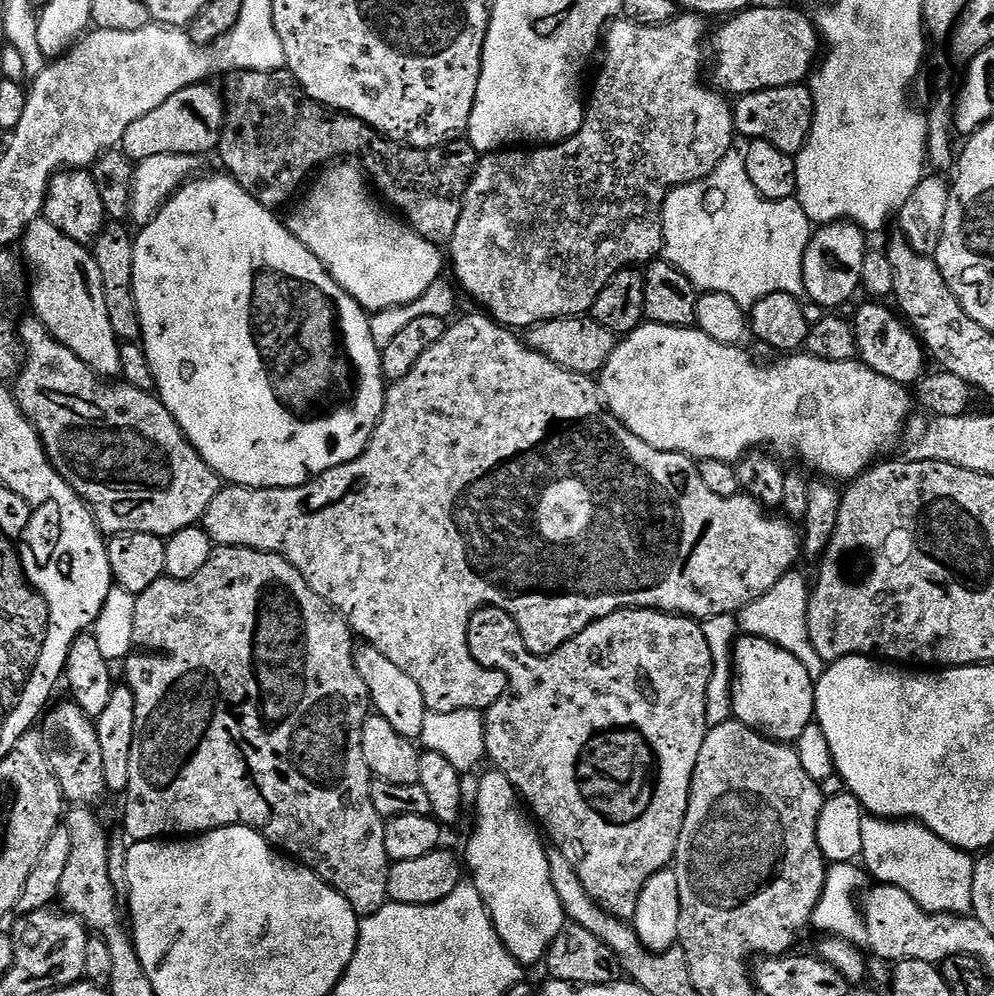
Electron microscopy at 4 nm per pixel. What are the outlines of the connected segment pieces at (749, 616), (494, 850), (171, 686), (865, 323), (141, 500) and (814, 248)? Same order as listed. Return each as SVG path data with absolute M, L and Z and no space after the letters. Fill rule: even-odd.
M799 571L787 572L762 598L750 602L738 614L738 628L743 635L757 636L778 645L786 654L794 654L802 666L806 666L806 674L810 674L813 682L822 678L826 661L820 657L818 650L814 650L814 642L810 642L808 629L808 597L810 595L809 581L804 581L798 574Z
M489 770L476 788L476 829L468 840L466 868L467 871L468 868L472 871L471 883L476 885L478 894L482 894L482 902L492 915L492 925L496 927L498 938L502 938L506 950L510 950L510 954L521 966L540 964L551 944L558 938L559 932L565 928L566 917L562 902L558 902L558 893L554 891L554 882L550 882L548 848L542 839L541 829L533 823L529 813L522 807L510 778L495 770Z
M217 547L213 551L210 562L206 562L206 566L202 566L202 570L198 570L198 574L194 574L194 578L186 578L185 580L170 580L162 578L158 582L154 582L154 586L150 586L150 590L146 590L140 596L136 597L136 605L134 606L134 632L132 646L134 651L123 661L124 676L126 686L134 694L134 746L130 746L130 782L128 790L123 797L124 800L124 832L123 835L129 841L137 840L159 840L161 838L195 838L205 832L212 832L215 828L229 828L230 826L246 826L252 828L256 832L264 833L268 843L273 848L287 854L291 859L301 863L305 868L319 874L323 880L334 890L338 890L338 894L342 894L342 898L346 898L346 902L350 902L350 906L356 911L356 915L363 918L372 916L378 910L382 910L385 904L389 903L388 898L388 870L390 861L386 854L386 838L384 837L385 817L378 814L378 810L374 810L374 802L372 801L372 782L373 774L366 766L366 758L362 758L362 726L364 720L370 714L370 701L368 699L368 687L362 678L362 674L358 674L358 670L354 666L354 633L349 628L342 617L340 617L325 600L318 598L318 594L314 594L314 590L310 590L310 586L306 582L306 578L302 578L302 574L298 574L298 570L294 566L290 566L290 562L286 562L286 558L282 558L278 554L270 554L269 552L259 552L253 548L226 548Z
M868 302L856 312L854 327L856 331L857 353L860 363L870 370L882 374L882 378L890 378L905 386L916 386L926 375L924 360L926 349L919 336L891 307L883 308L883 303Z
M29 318L29 320L23 321L21 319L18 324L18 335L22 345L22 363L14 381L16 405L20 407L22 415L31 422L34 430L40 435L44 452L48 455L48 461L52 463L56 473L88 505L88 509L91 510L92 517L96 519L96 525L100 527L101 533L113 537L120 536L124 532L141 532L142 534L154 534L155 536L167 538L173 536L178 530L186 530L199 525L204 519L204 512L210 506L210 502L220 493L222 481L220 475L198 455L192 443L184 437L178 422L170 414L170 410L166 410L166 406L159 396L152 392L143 392L123 382L109 382L94 370L90 370L90 366L86 366L86 362L82 362L82 358L78 358L78 354L66 350L66 346L59 344L49 334L41 320Z
M847 222L825 224L817 227L812 234L812 241L804 255L804 290L807 299L821 304L824 310L836 310L839 304L844 304L855 292L861 291L862 262L866 245L865 233L856 225Z

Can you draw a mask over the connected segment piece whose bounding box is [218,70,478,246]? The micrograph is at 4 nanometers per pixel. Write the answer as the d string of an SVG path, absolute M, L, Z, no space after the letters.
M287 70L234 72L225 80L228 81L225 82L224 88L222 87L224 133L220 135L218 157L220 156L221 162L224 163L223 171L233 180L237 180L242 190L246 190L246 194L253 196L263 208L280 210L280 207L291 198L292 192L299 190L300 183L304 179L305 181L309 179L308 171L315 164L327 166L341 158L355 158L367 169L370 176L372 171L371 179L374 184L376 179L377 186L388 195L387 203L403 217L408 227L434 245L451 245L454 230L458 230L458 218L462 214L462 202L468 189L468 182L476 173L478 163L478 154L467 139L457 138L451 141L452 152L444 152L448 150L443 147L410 148L390 143L385 136L373 131L369 124L362 124L358 118L333 114L323 104L314 102Z

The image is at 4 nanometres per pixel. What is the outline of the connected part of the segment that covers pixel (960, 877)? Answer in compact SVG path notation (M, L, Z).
M871 814L862 822L862 864L873 881L906 890L929 914L972 911L973 857L950 842L938 838L926 825L914 820L886 820Z

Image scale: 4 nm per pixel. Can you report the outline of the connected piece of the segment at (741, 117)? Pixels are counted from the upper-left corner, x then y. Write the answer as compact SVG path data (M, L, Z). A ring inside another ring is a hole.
M791 84L739 97L735 101L732 117L737 133L745 136L745 141L770 142L770 146L778 146L778 150L795 154L802 151L808 141L815 113L811 87Z

